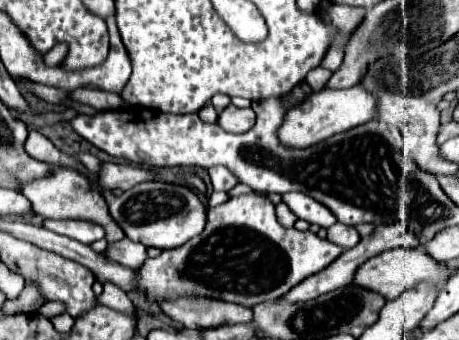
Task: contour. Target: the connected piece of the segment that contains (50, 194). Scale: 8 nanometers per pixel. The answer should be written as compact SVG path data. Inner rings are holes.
M52 166L48 176L30 180L30 182L22 182L18 180L18 188L20 192L32 202L32 210L44 218L76 218L76 220L92 220L96 224L102 224L106 228L106 238L108 242L118 242L124 238L120 226L110 218L110 214L106 212L108 206L104 202L104 198L100 194L88 194L88 178L72 168L64 168L64 166Z

